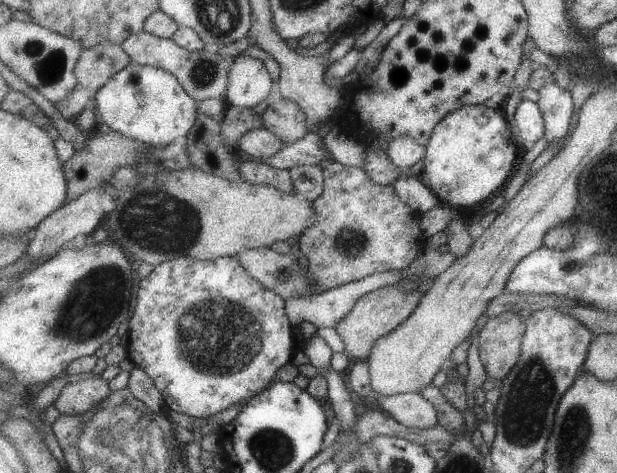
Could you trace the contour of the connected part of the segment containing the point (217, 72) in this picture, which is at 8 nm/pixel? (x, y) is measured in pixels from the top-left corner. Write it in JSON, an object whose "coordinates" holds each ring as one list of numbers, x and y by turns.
{"coordinates":[[144,31,132,35,130,39,123,42,122,46,134,63,143,66,151,65,171,72,181,82,187,94,198,103,207,99,225,98,227,88,229,88,231,68,237,62,236,57,226,55,223,50,216,50,216,47,207,46,197,52,191,52,191,50,181,48,175,40,163,39]]}

